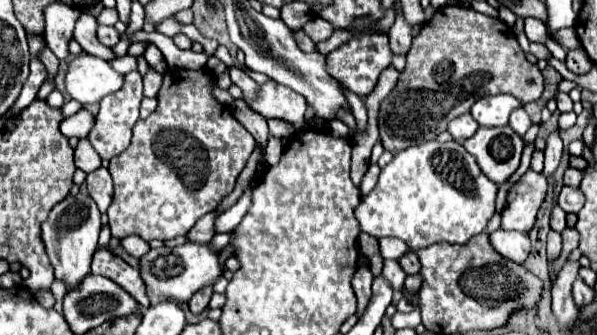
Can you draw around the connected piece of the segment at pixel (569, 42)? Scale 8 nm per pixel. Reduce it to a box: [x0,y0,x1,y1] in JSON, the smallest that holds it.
[549,28,581,50]

